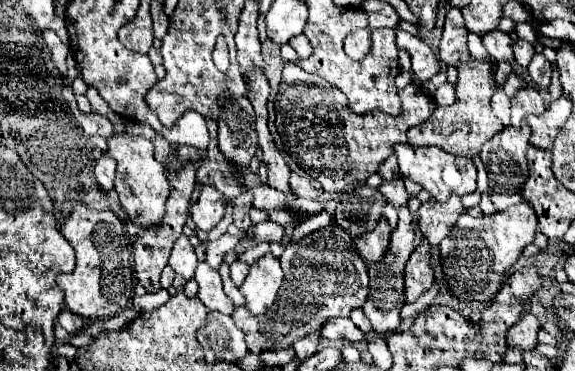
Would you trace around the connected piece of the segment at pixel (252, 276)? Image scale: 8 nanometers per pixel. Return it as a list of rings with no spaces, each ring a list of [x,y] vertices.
[[[266,253],[264,257],[256,259],[250,265],[250,273],[240,287],[242,295],[246,297],[248,311],[254,315],[266,313],[276,301],[282,279],[284,279],[284,273],[282,273],[280,261],[272,253]]]

